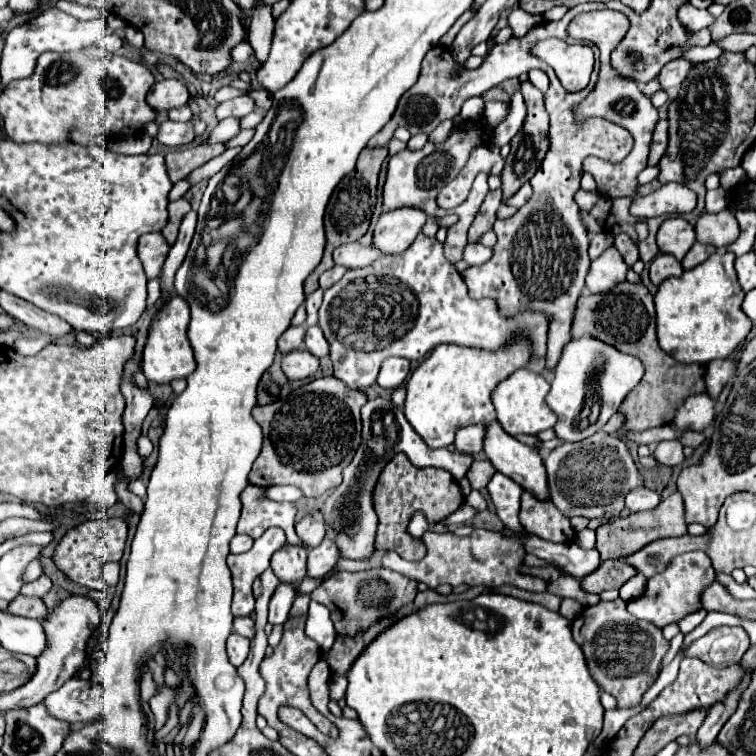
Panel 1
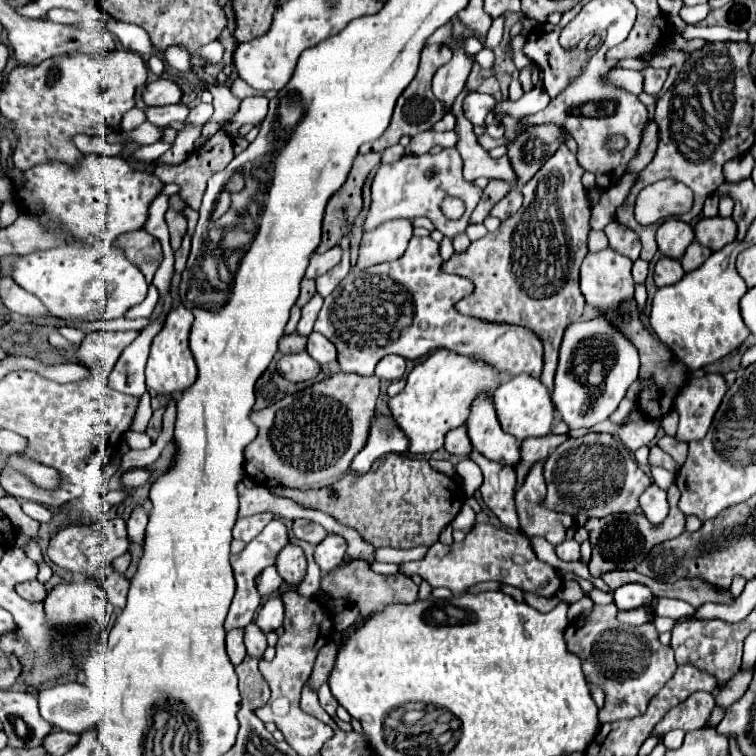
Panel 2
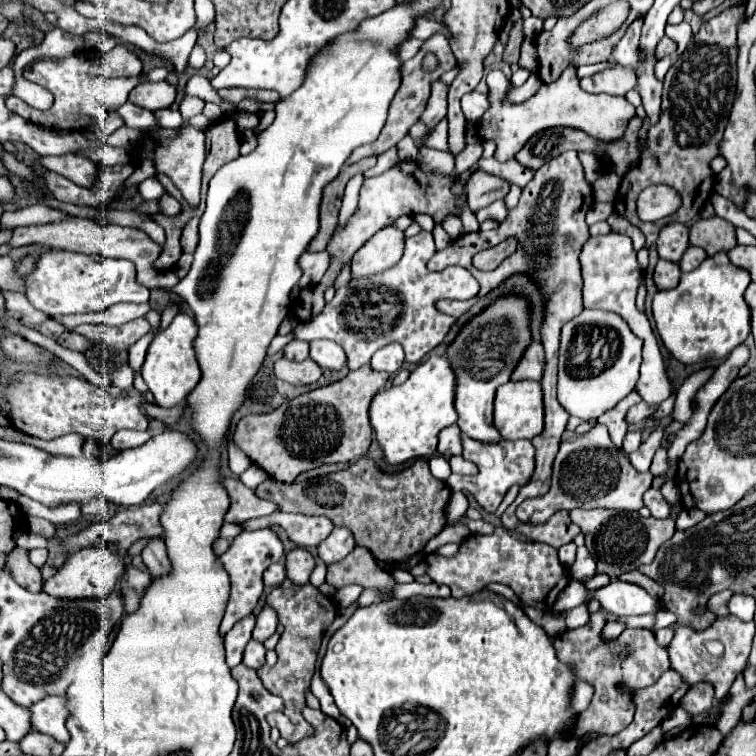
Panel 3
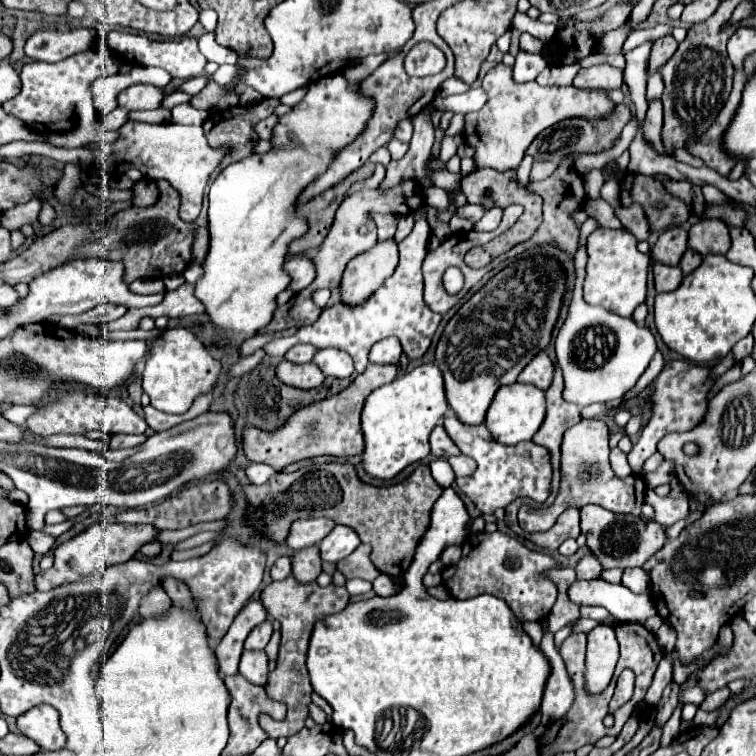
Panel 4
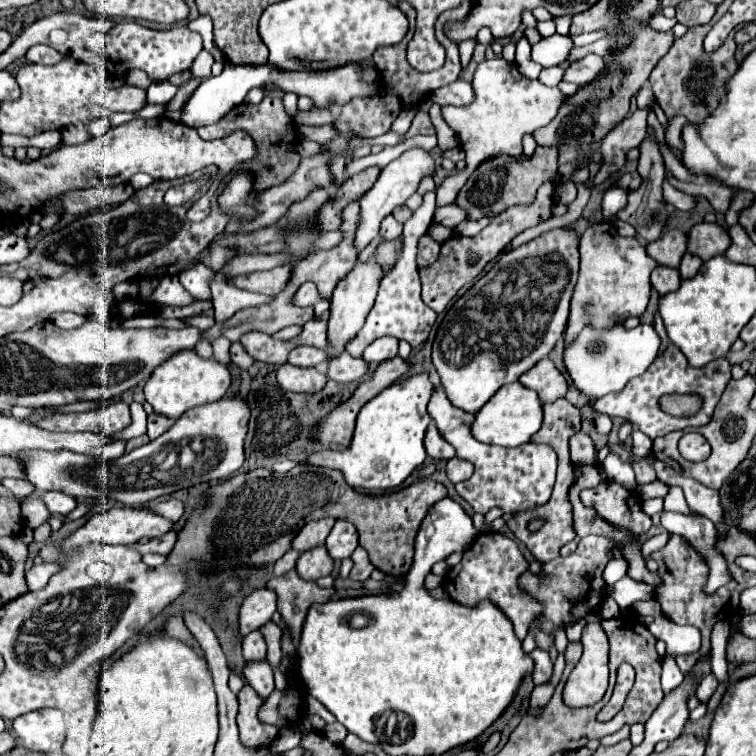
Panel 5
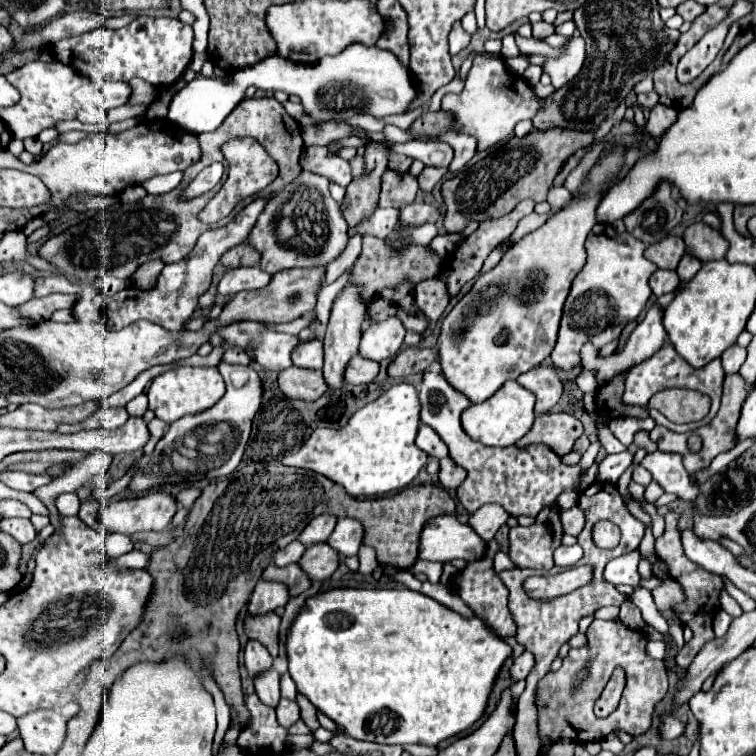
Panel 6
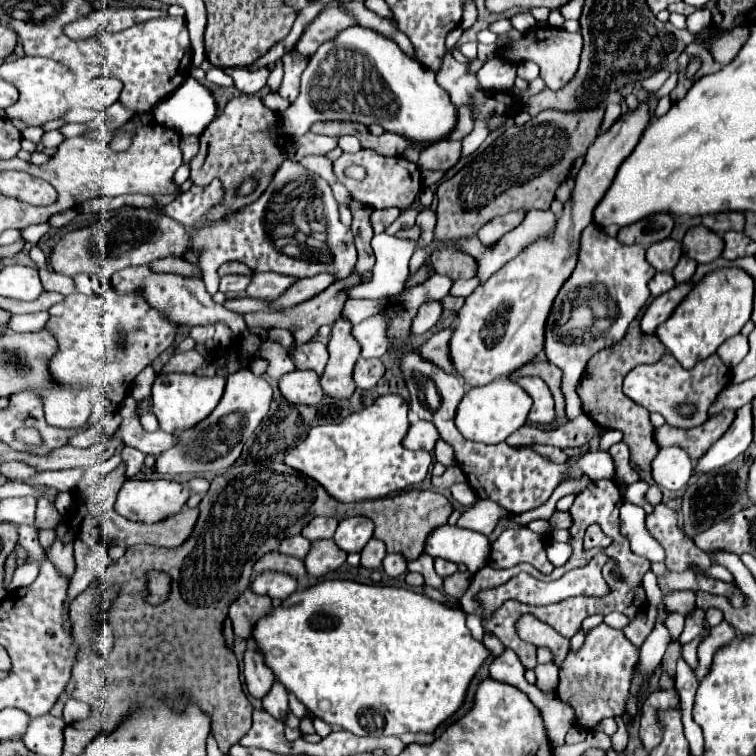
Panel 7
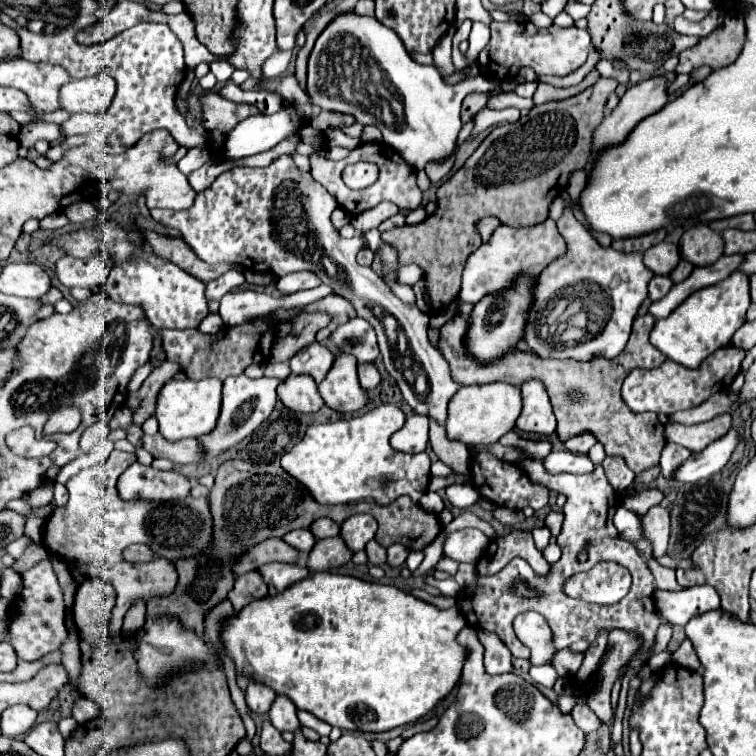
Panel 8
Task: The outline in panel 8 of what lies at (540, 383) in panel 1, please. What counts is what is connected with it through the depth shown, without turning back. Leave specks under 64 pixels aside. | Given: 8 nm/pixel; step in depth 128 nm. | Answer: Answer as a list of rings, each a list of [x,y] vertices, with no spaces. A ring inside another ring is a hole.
[[[482,384],[482,386],[462,386],[448,404],[448,422],[446,434],[452,440],[464,442],[466,446],[480,446],[480,444],[492,444],[498,442],[506,432],[510,432],[516,424],[516,418],[520,416],[522,398],[520,398],[520,386],[512,384]]]

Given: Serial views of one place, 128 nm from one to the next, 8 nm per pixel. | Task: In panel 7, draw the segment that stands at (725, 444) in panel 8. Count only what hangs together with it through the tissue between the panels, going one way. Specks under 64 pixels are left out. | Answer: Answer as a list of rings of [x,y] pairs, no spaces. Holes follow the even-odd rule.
[[[750,404],[736,410],[736,418],[730,426],[730,430],[720,438],[720,442],[712,444],[712,450],[700,458],[700,462],[694,462],[694,474],[708,474],[712,470],[718,470],[720,466],[726,466],[736,456],[740,456],[748,444],[752,442],[752,412]]]

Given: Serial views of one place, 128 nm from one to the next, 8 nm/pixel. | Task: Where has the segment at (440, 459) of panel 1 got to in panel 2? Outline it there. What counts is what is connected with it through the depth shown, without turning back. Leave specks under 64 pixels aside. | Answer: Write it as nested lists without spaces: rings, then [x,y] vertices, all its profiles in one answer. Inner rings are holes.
[[[382,416],[372,422],[368,442],[366,442],[364,450],[360,450],[360,454],[356,454],[350,468],[356,474],[364,474],[364,472],[368,472],[368,468],[372,466],[374,460],[378,460],[380,456],[394,452],[394,450],[408,452],[408,440],[404,438],[402,430],[394,424],[394,420],[390,416]]]

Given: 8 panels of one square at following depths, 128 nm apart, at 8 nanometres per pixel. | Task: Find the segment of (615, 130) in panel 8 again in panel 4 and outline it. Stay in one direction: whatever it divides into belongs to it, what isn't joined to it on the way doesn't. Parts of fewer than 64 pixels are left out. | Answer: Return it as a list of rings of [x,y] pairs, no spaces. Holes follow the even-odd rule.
[[[536,254],[520,258],[514,264],[500,270],[496,276],[492,276],[448,320],[436,346],[436,364],[444,374],[448,404],[452,406],[460,422],[482,424],[496,390],[504,384],[514,384],[524,366],[550,344],[552,330],[560,316],[566,290],[568,290],[568,274],[554,256]]]

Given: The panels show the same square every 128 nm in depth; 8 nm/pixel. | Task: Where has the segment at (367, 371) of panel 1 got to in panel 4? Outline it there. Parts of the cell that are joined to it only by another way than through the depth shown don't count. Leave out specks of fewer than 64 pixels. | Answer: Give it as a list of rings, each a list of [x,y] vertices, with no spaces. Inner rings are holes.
[[[422,204],[416,212],[414,212],[414,228],[412,232],[398,244],[400,248],[400,262],[396,266],[396,272],[372,294],[372,298],[360,306],[360,308],[348,308],[344,304],[336,304],[330,308],[324,308],[320,318],[310,324],[310,326],[302,326],[294,336],[290,338],[274,338],[270,340],[262,350],[268,356],[284,356],[292,346],[296,344],[312,344],[314,348],[338,348],[344,350],[352,356],[356,372],[364,372],[366,364],[368,364],[368,352],[370,348],[386,338],[386,336],[398,336],[398,340],[402,342],[404,352],[408,354],[408,358],[420,358],[430,342],[432,336],[438,328],[438,322],[442,320],[440,314],[432,312],[424,300],[422,300],[422,260],[428,254],[428,238],[430,238],[432,230],[428,224],[428,206]],[[448,268],[448,272],[444,274],[444,286],[450,294],[456,294],[464,284],[464,278],[462,278],[462,272],[458,268]],[[540,352],[524,368],[524,374],[518,376],[518,382],[532,384],[532,386],[536,386],[540,390],[548,390],[548,386],[552,384],[552,378],[554,378],[554,364],[552,364],[552,360],[548,358],[546,352]]]

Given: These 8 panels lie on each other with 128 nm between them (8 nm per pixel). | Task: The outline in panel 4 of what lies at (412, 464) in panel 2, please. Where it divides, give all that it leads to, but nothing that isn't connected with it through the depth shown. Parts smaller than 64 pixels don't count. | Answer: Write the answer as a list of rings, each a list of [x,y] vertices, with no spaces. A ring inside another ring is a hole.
[[[324,462],[300,468],[292,474],[276,472],[266,484],[246,484],[242,490],[248,500],[244,520],[264,538],[282,544],[292,522],[324,516],[336,524],[354,528],[360,540],[372,546],[372,564],[382,574],[402,576],[414,558],[416,544],[428,528],[430,510],[444,488],[432,478],[426,464],[420,464],[414,474],[406,478],[406,484],[376,488],[362,484],[356,478],[354,466],[348,462]]]

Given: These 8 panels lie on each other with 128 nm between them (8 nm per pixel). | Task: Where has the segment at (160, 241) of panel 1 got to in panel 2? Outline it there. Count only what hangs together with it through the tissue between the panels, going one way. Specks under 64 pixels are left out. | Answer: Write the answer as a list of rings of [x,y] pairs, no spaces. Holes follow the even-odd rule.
[[[134,230],[128,234],[120,234],[116,238],[116,246],[124,252],[124,256],[142,270],[148,284],[152,284],[154,272],[162,262],[160,242],[150,236],[146,230]]]

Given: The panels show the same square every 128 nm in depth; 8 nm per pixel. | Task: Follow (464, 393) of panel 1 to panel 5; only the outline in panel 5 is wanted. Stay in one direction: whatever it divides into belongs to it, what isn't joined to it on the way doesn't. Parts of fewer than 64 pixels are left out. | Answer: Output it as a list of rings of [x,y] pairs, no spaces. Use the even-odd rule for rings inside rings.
[[[414,374],[384,388],[360,410],[354,436],[348,448],[314,452],[304,460],[304,464],[340,470],[346,484],[352,488],[392,490],[400,486],[426,460],[422,440],[428,424],[432,422],[432,418],[426,412],[432,388],[434,386],[430,384],[428,374]]]

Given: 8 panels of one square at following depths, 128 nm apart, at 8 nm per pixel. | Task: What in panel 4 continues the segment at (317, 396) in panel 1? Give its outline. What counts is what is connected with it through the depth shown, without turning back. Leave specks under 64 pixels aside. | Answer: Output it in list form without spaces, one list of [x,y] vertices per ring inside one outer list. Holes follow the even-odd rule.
[[[368,364],[368,368],[356,376],[356,380],[342,390],[340,394],[326,398],[322,402],[300,408],[288,422],[276,432],[264,432],[248,426],[244,430],[244,452],[252,462],[264,462],[276,468],[278,472],[304,458],[314,456],[358,456],[364,450],[364,438],[360,428],[360,412],[368,394],[396,378],[396,364]]]

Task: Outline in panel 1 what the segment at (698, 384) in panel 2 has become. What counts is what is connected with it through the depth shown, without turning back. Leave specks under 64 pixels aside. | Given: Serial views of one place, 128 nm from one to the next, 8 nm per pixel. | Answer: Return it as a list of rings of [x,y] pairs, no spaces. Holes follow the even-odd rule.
[[[704,392],[704,394],[694,394],[684,400],[684,404],[676,410],[674,424],[680,430],[694,430],[694,432],[704,432],[716,416],[716,400]]]

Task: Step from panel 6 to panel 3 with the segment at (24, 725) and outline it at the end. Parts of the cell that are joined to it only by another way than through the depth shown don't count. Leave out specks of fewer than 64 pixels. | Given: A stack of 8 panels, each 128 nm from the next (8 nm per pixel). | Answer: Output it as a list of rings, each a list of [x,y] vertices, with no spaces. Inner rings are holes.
[[[46,696],[30,706],[30,714],[32,714],[32,728],[36,732],[48,734],[64,744],[70,740],[70,734],[64,726],[64,720],[68,716],[68,706],[64,698]]]

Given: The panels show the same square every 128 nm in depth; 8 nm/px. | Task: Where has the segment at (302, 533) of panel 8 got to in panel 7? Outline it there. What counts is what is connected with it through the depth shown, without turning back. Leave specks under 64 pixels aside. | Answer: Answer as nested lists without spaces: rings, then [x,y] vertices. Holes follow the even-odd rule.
[[[296,534],[296,538],[286,538],[280,544],[280,552],[296,556],[296,558],[304,558],[308,554],[308,550],[310,550],[310,540],[304,538],[302,534]]]

